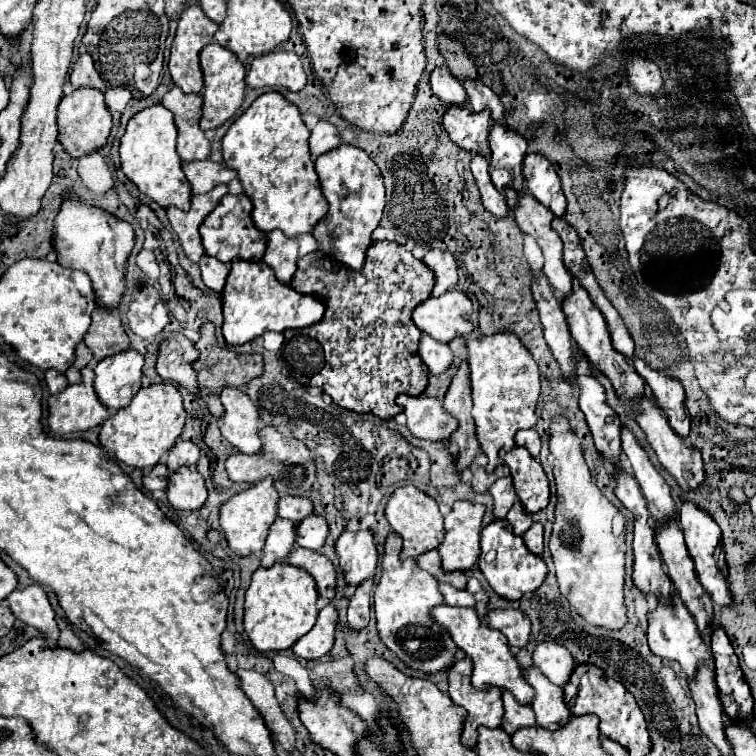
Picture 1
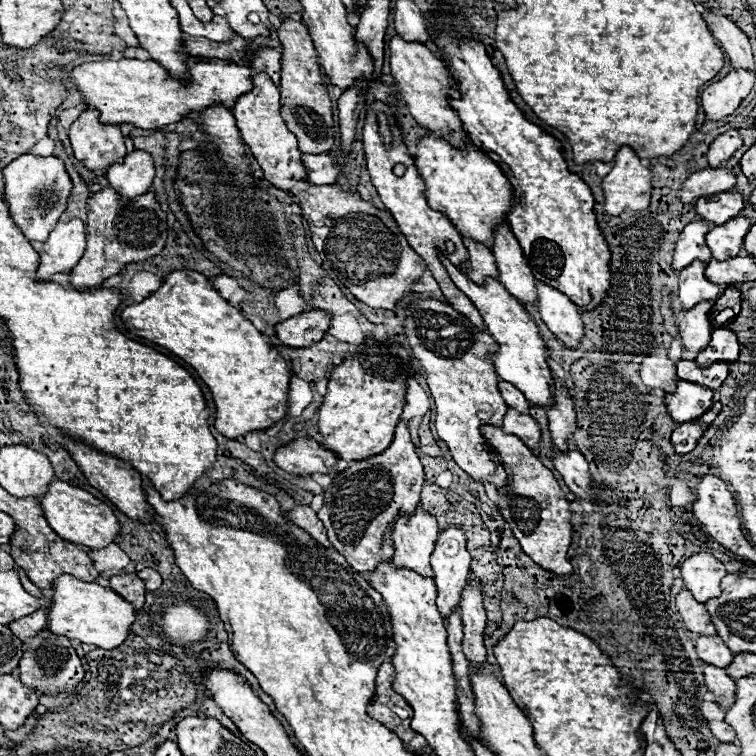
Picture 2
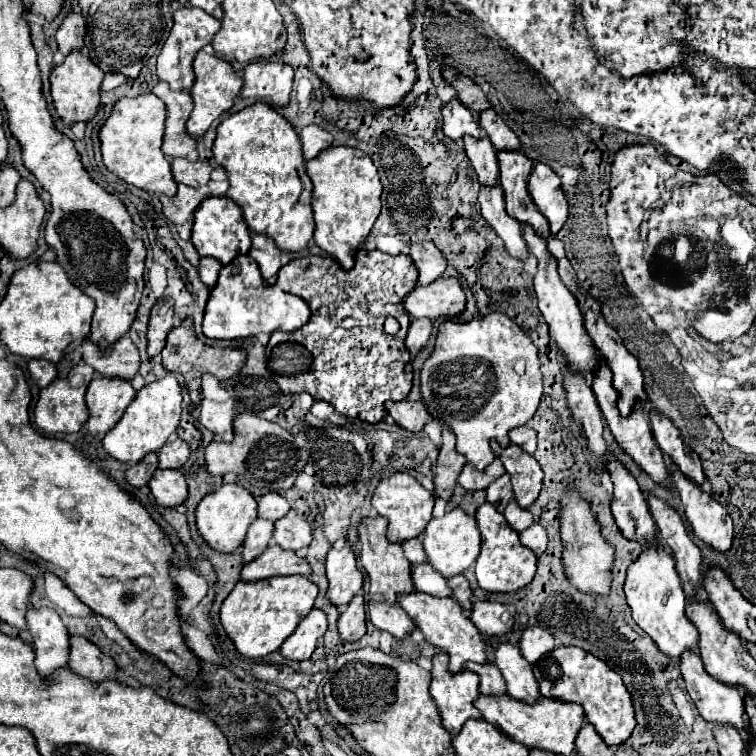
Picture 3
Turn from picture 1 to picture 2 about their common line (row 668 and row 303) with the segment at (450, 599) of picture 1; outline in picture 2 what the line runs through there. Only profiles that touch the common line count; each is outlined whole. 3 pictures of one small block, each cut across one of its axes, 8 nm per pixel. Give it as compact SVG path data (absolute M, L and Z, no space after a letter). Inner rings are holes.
M440 254L440 258L446 266L446 270L450 272L450 278L458 286L458 290L462 290L474 302L474 306L480 310L480 314L484 318L486 330L500 344L500 350L492 356L492 360L494 360L498 376L502 378L498 382L498 388L500 388L506 404L514 410L520 410L520 414L528 414L528 408L530 408L528 400L534 402L536 406L548 406L550 402L554 402L554 378L552 378L552 372L548 366L550 354L540 336L536 322L526 312L526 308L516 298L512 298L512 294L498 280L488 278L488 280L484 280L484 286L476 286L470 278L466 278L466 274L456 270L456 266L452 266L452 263L443 254Z

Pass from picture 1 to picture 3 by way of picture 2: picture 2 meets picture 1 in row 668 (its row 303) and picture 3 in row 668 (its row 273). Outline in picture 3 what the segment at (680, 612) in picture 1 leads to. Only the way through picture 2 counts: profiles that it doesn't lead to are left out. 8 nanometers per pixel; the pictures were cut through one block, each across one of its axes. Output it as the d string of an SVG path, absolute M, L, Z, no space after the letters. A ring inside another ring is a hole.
M684 652L682 660L680 660L680 670L682 670L682 678L686 682L686 690L688 690L690 698L694 700L700 716L706 722L718 724L718 726L730 724L740 732L748 732L748 722L746 722L746 712L744 712L744 692L740 692L740 688L728 688L726 684L712 680L712 676L708 676L708 672L704 672L704 664L702 664L700 656L694 652Z

